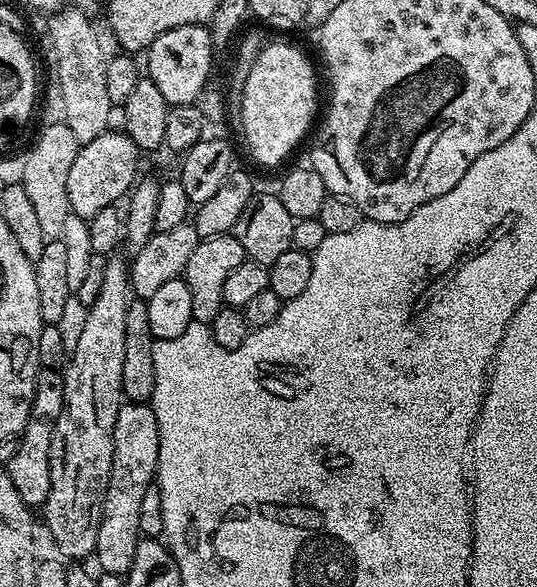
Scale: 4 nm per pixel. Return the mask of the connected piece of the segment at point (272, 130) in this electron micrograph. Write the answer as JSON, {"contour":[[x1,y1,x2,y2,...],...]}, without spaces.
{"contour":[[287,43,264,46,245,81,241,106,243,139,251,143,252,157,263,167,285,158,298,145,299,135,306,133,307,119,315,115,315,67,307,63,306,53]]}

